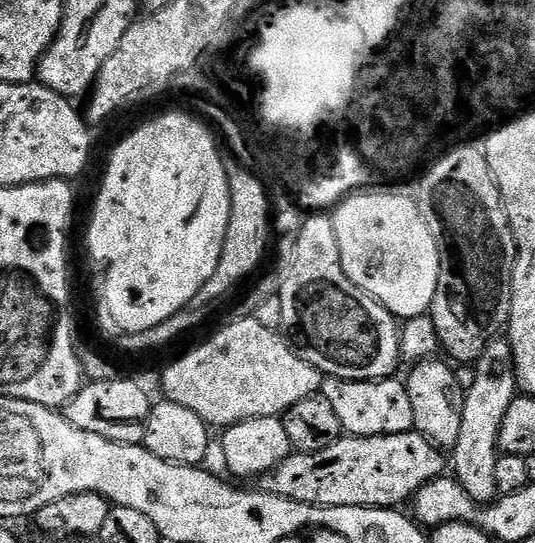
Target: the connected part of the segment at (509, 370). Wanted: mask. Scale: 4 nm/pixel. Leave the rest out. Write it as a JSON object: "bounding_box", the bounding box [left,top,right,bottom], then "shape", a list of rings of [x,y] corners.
{"bounding_box":[450,338,518,504],"shape":[[[497,338],[489,342],[486,350],[475,361],[476,377],[473,385],[464,393],[464,409],[462,410],[462,427],[458,430],[458,442],[450,449],[450,464],[456,467],[454,479],[478,504],[491,504],[498,496],[497,467],[500,449],[500,431],[502,421],[506,418],[506,410],[516,400],[518,385],[516,367],[514,366],[514,350],[507,339]]]}

